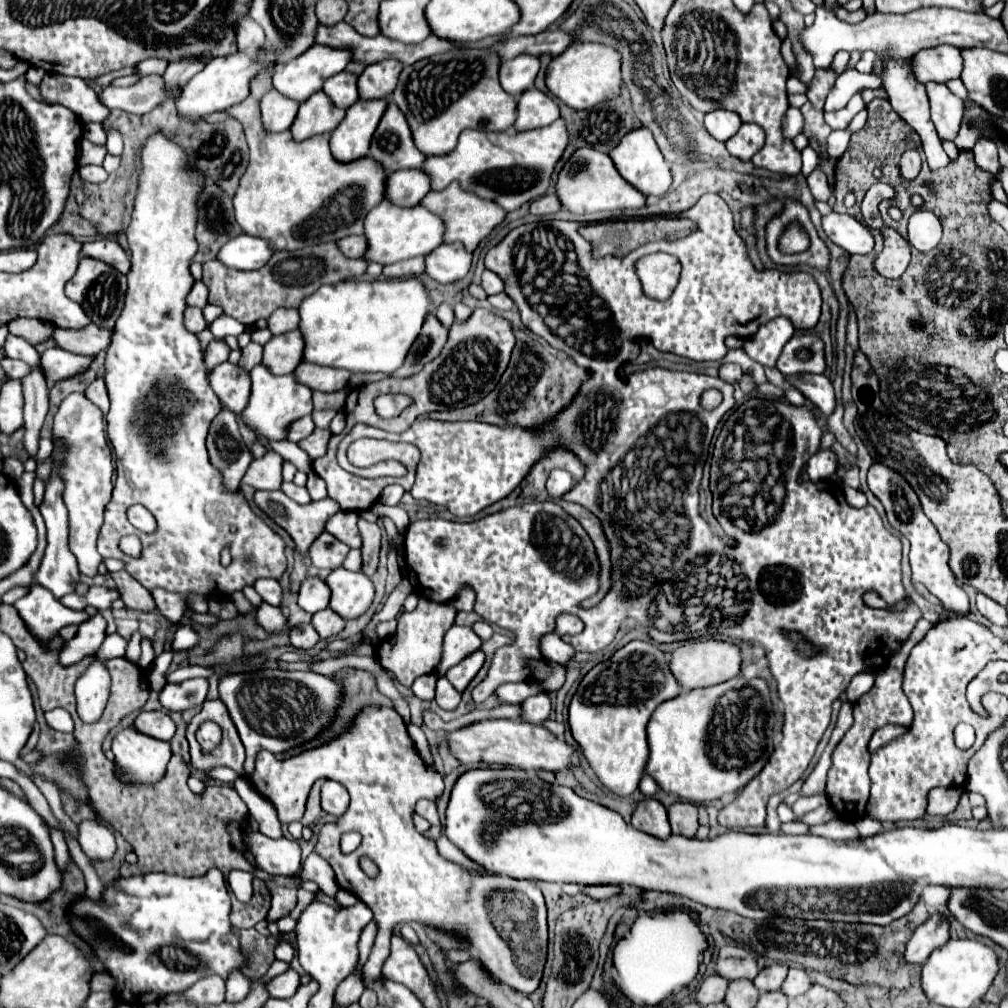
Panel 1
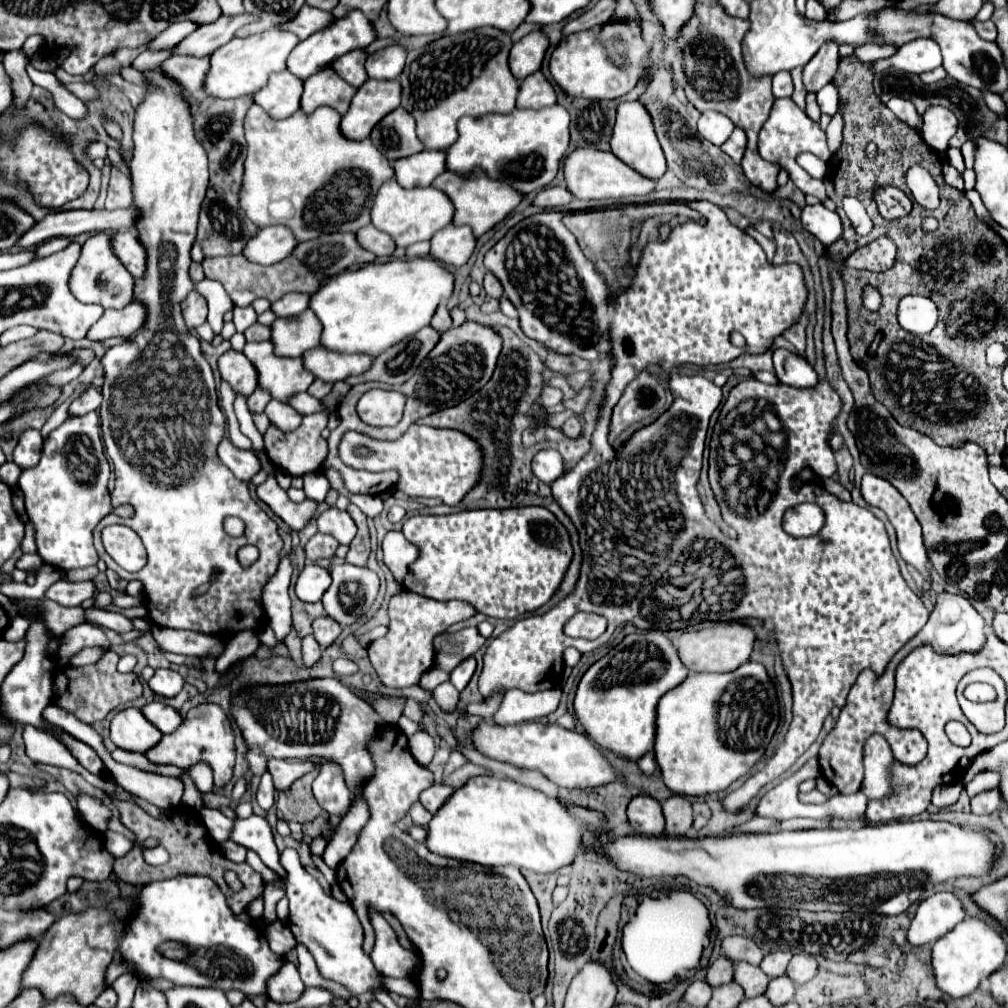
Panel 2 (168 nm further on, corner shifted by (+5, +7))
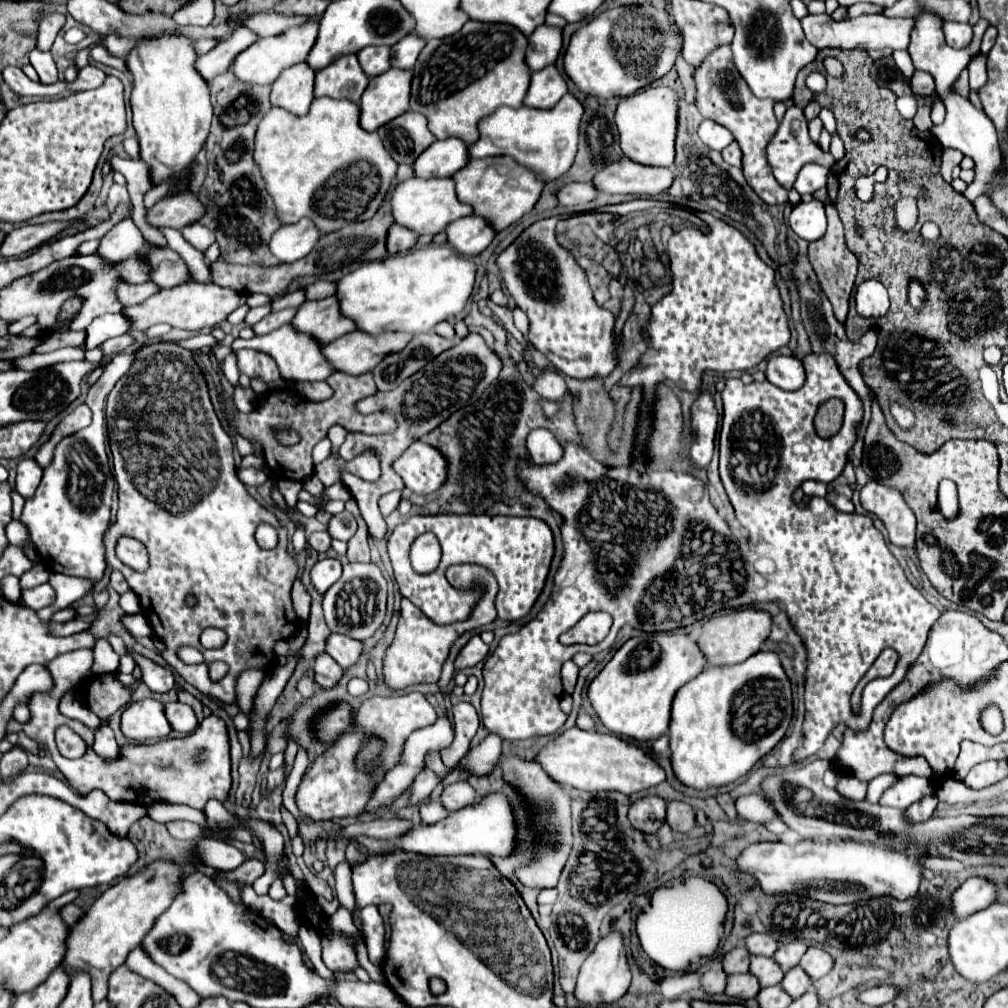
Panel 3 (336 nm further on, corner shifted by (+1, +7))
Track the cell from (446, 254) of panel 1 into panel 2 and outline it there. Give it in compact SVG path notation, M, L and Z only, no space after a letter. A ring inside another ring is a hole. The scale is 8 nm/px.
M444 227L430 239L430 255L444 263L462 267L476 247L476 239L470 227Z

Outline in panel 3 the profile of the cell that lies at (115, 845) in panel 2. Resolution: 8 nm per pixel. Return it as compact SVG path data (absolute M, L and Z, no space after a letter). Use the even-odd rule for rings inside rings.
M210 837L200 839L196 853L200 855L200 859L206 865L210 865L218 871L234 871L246 861L246 857L236 847L232 847L224 841L218 841L218 839L210 839Z

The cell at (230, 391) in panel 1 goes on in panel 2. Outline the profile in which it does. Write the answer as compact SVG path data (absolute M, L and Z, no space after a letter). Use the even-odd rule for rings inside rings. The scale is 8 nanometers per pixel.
M234 349L226 351L218 359L218 371L220 371L222 381L226 381L236 395L248 397L256 389L256 385L254 385L256 369L252 367L252 363L248 363L248 359L242 353L238 353Z

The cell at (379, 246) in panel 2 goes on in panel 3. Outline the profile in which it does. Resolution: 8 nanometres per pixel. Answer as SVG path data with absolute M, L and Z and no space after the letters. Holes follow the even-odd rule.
M394 225L388 235L388 255L396 255L396 253L404 253L404 251L412 249L416 245L418 237L420 235L416 231L402 227L402 225Z

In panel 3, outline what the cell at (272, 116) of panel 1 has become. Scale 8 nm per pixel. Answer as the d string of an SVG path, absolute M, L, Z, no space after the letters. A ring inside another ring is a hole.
M298 63L282 71L272 83L272 105L288 109L294 115L304 115L314 99L314 75L316 71L308 63Z

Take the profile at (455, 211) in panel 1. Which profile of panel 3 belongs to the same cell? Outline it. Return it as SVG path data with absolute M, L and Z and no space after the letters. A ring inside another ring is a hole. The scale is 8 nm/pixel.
M492 157L492 159L472 159L464 169L460 169L454 177L458 199L474 207L474 215L484 215L492 219L492 227L502 231L516 223L522 215L532 211L540 193L544 189L544 181L540 181L534 171L516 163L512 157ZM496 163L506 163L510 167L508 175L500 175L496 171Z

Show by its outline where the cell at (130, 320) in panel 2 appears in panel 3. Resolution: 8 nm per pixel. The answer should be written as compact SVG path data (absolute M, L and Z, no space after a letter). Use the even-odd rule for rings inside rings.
M188 281L180 287L162 289L160 293L152 295L144 303L134 307L126 307L124 315L132 321L132 331L146 331L156 323L168 323L178 329L214 329L228 319L228 315L246 303L246 295L232 291L228 287L220 287L216 283L198 283Z

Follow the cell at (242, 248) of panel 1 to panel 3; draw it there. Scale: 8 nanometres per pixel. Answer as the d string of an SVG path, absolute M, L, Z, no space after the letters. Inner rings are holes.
M300 219L298 223L282 225L280 231L272 235L270 251L282 263L292 263L300 257L306 257L316 247L320 237L322 231L310 219Z

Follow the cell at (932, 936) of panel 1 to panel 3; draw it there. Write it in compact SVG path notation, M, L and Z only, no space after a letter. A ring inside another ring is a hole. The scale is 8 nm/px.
M970 877L960 885L960 889L952 897L952 911L958 917L968 917L976 911L986 909L998 899L996 883L988 877Z

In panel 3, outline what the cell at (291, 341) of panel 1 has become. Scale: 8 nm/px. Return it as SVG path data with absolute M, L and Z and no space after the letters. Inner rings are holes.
M336 295L300 305L292 325L298 331L314 335L324 345L356 329L356 323L340 313L340 301Z

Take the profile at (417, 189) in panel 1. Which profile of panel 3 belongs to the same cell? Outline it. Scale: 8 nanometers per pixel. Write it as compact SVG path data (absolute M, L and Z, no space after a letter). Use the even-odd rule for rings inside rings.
M456 137L434 141L420 159L414 163L416 177L452 177L456 171L464 169L470 161L468 145Z

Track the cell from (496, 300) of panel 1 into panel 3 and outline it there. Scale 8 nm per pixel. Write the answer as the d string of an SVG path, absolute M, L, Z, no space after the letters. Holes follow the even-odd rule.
M518 307L512 310L512 314L515 327L524 335L526 335L529 331L530 325L527 315L525 313L522 313L522 311L518 309Z

